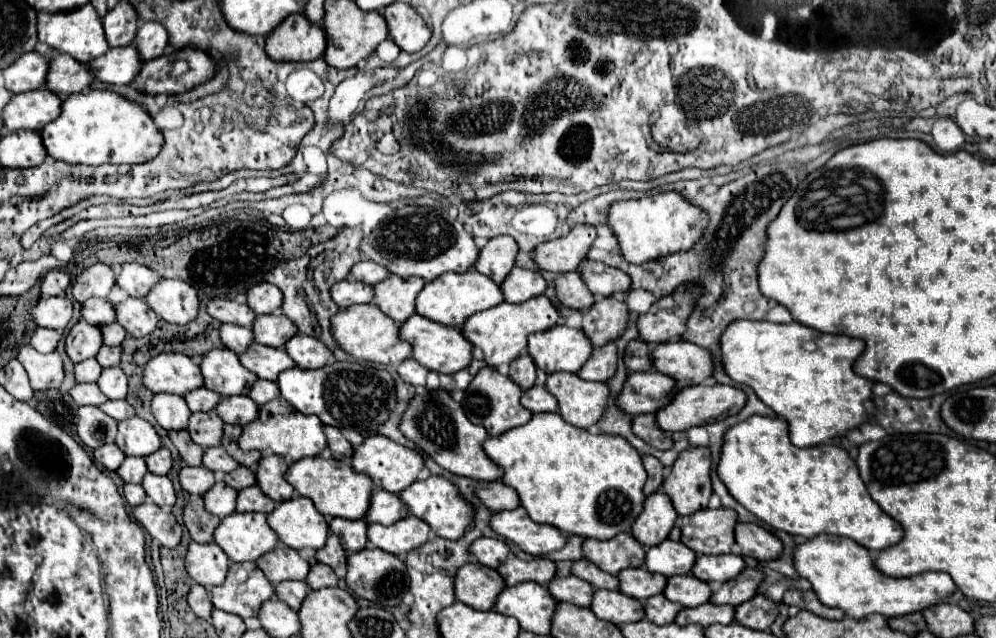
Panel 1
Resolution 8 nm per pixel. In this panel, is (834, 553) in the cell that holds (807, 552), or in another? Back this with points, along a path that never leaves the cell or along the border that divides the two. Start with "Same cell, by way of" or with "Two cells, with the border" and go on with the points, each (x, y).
Same cell, by way of (820, 550)

